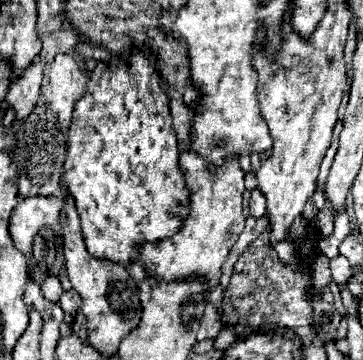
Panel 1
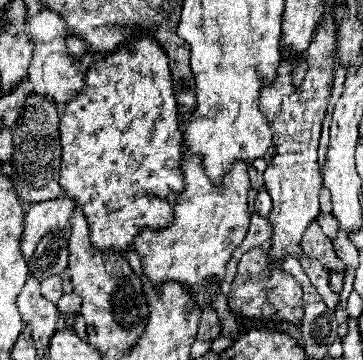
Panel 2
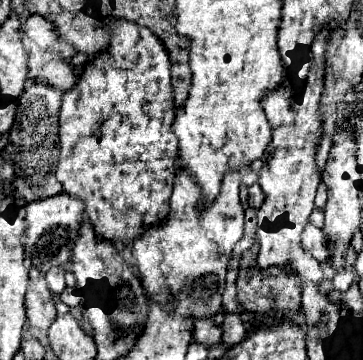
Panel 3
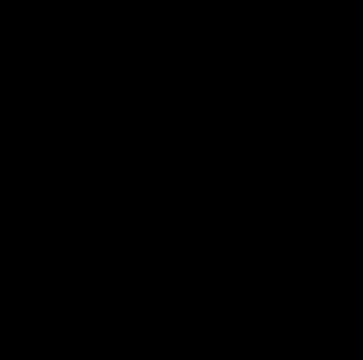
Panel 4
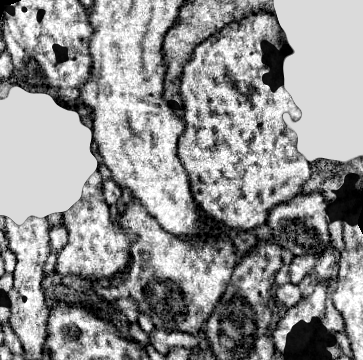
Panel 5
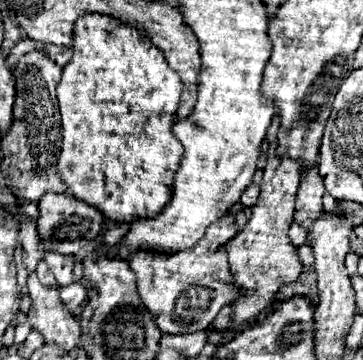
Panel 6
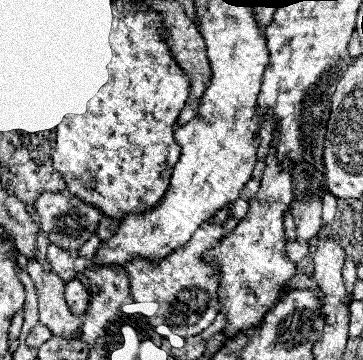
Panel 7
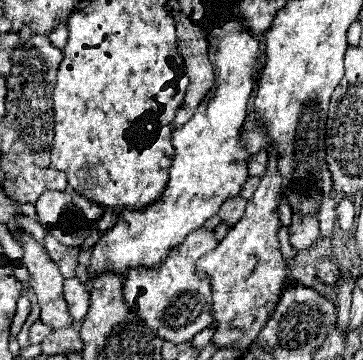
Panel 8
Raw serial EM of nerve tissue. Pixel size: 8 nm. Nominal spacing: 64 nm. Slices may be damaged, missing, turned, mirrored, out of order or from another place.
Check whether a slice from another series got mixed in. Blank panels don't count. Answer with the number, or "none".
none

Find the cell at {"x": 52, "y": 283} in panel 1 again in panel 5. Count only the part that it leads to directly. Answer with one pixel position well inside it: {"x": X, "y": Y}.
{"x": 299, "y": 266}

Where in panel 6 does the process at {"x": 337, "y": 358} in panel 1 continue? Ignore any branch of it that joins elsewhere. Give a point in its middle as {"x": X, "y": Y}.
{"x": 358, "y": 328}

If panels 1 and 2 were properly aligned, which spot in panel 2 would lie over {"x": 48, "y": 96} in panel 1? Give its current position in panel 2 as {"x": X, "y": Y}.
{"x": 43, "y": 98}

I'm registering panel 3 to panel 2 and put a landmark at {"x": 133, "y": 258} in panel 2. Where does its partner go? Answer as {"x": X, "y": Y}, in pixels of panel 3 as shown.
{"x": 132, "y": 260}

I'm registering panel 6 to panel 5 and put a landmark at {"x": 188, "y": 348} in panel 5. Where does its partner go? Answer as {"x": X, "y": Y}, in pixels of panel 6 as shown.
{"x": 172, "y": 346}

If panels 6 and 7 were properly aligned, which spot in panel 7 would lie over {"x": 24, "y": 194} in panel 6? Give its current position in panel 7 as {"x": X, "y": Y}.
{"x": 20, "y": 194}

